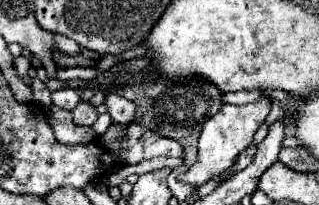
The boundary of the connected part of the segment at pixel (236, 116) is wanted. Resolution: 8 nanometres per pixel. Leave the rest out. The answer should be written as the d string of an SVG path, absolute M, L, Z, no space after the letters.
M260 97L258 101L248 105L222 105L222 109L204 123L204 129L198 141L198 159L188 171L178 175L178 181L188 183L192 187L200 187L208 183L212 177L228 171L236 163L238 155L252 143L254 133L270 113L270 105L272 105L270 99L266 97Z

